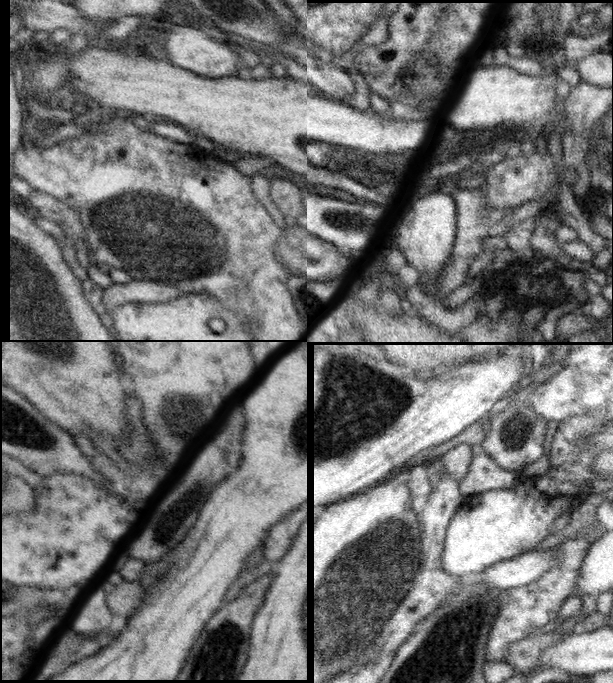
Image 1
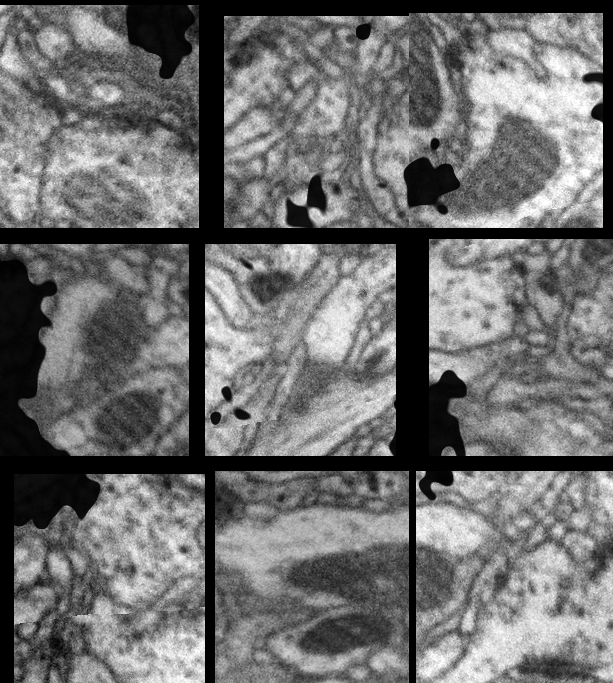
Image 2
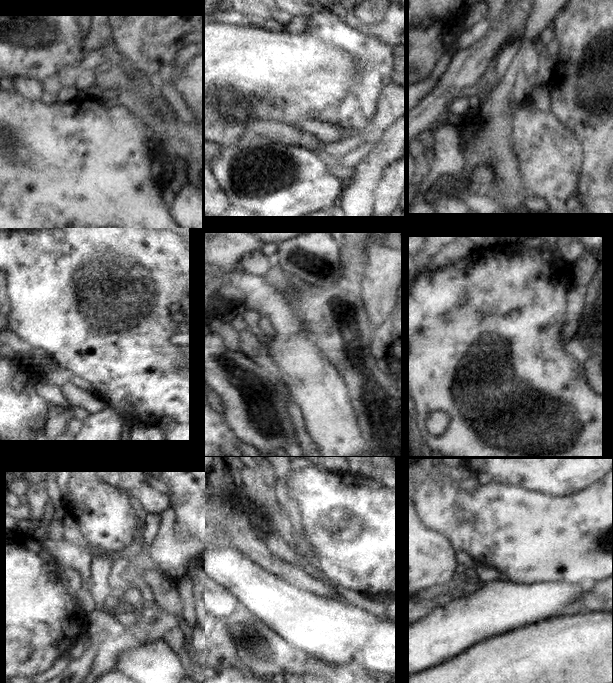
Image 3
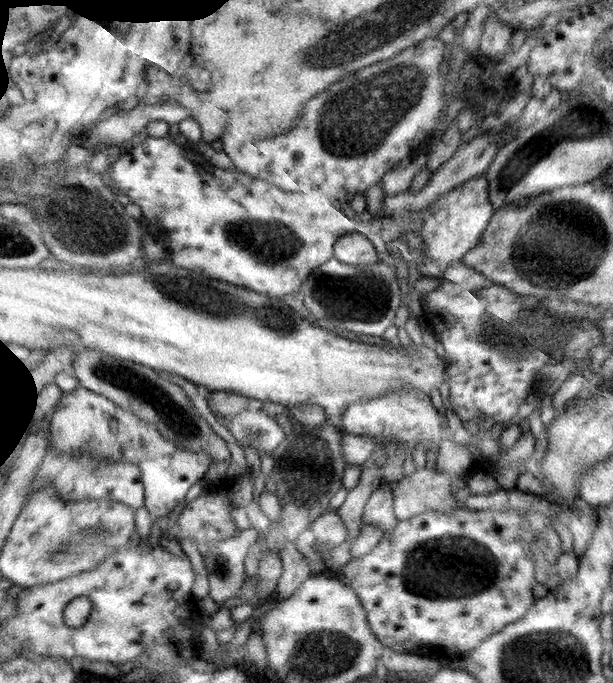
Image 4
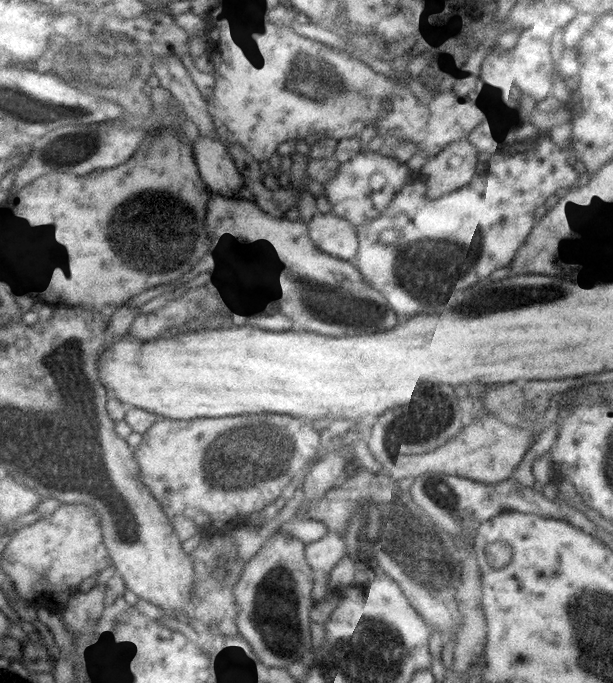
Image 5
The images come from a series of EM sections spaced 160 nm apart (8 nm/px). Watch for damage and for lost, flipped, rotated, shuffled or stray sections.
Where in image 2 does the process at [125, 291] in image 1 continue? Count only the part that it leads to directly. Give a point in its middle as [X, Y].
[519, 44]

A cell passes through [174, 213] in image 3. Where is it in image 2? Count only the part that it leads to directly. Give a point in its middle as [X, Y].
[445, 651]

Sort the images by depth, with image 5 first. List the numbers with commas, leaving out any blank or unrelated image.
5, 4, 3, 2, 1

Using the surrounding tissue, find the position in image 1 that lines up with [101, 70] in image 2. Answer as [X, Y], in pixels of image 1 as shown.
[145, 96]

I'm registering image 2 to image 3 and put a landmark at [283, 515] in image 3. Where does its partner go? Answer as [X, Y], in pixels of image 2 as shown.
[82, 294]

